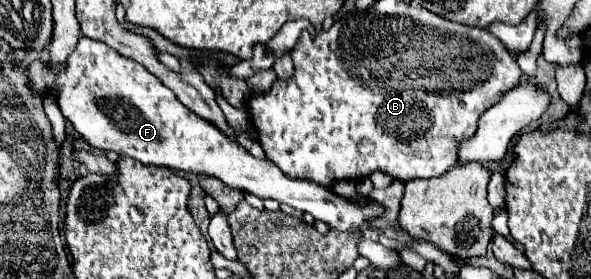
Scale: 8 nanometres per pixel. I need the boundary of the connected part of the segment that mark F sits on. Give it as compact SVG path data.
M80 35L78 47L70 55L68 71L56 75L46 71L42 61L34 61L28 77L34 93L42 95L48 89L58 89L58 107L62 109L62 115L96 149L116 151L122 157L140 161L142 165L158 165L174 171L216 177L232 189L252 193L260 199L276 199L284 205L310 213L314 219L320 219L332 229L344 233L354 233L362 223L372 221L374 215L382 215L382 207L366 201L366 197L340 197L328 187L320 187L310 181L294 181L274 163L252 157L216 125L184 107L178 97L174 97L174 93L148 69L122 57L102 41Z

